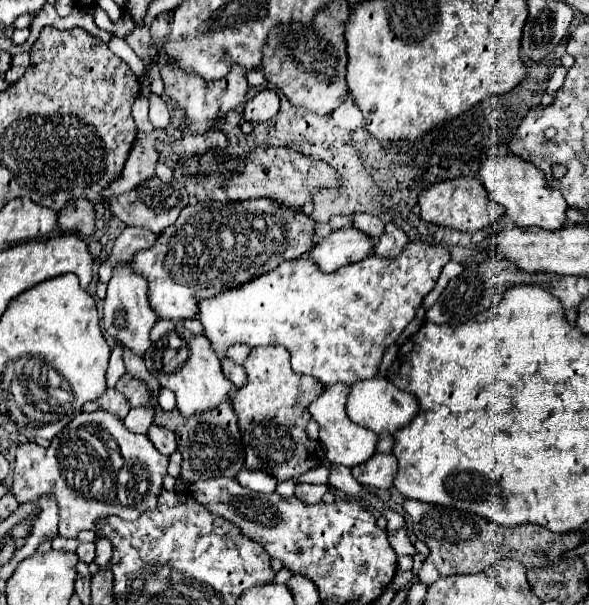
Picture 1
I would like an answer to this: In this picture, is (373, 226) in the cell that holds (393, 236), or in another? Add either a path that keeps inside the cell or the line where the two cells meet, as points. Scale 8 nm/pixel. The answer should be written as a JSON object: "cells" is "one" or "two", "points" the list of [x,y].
{"cells":"two","points":[[376,241],[379,240],[380,235],[382,235],[382,233],[384,232],[385,222]]}

